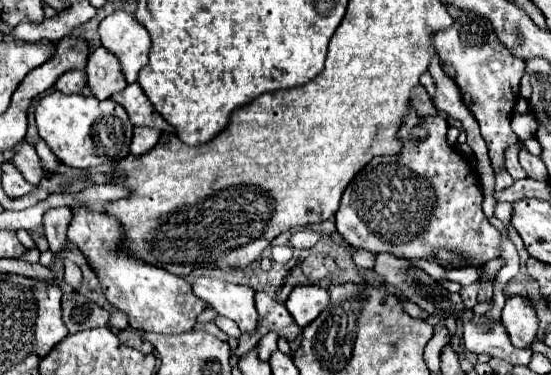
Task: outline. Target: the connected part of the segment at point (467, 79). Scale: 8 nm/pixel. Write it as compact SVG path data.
M459 17L451 27L433 33L431 45L439 53L441 61L447 61L455 71L455 83L463 95L465 105L475 115L481 127L481 135L489 147L491 165L495 171L505 169L505 149L515 145L519 137L511 131L509 121L513 105L519 97L519 81L525 73L525 63L519 57L513 57L499 41L493 29L481 29L477 17Z

